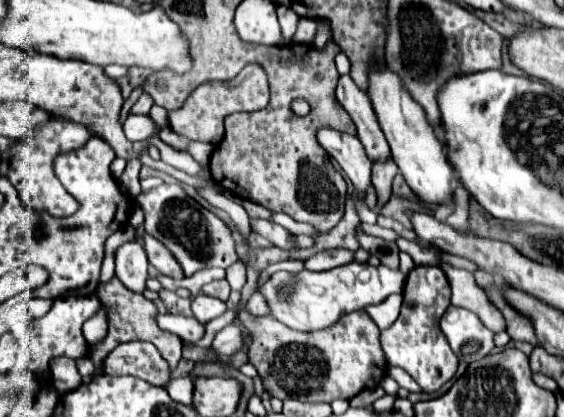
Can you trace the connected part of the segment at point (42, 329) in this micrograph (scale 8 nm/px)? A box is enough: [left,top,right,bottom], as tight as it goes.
[18,296,100,366]

